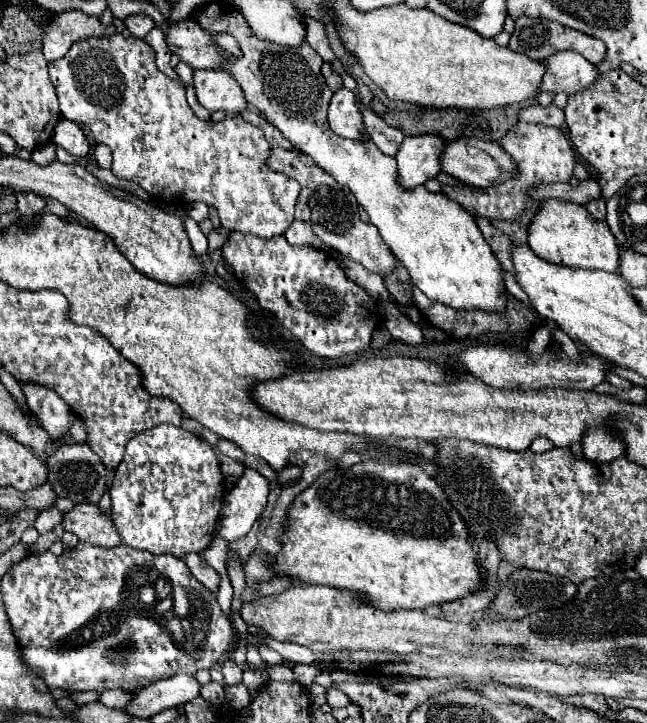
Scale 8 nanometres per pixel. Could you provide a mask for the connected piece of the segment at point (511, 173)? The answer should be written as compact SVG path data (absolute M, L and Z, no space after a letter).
M460 137L446 145L442 153L442 169L458 181L470 183L474 187L492 187L516 177L516 163L512 157L492 141L482 141L476 137Z

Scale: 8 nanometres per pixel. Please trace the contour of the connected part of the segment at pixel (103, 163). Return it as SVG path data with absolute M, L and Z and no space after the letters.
M96 145L94 157L96 157L98 167L102 167L102 169L110 169L110 167L112 167L112 155L110 155L110 149L108 149L108 147Z

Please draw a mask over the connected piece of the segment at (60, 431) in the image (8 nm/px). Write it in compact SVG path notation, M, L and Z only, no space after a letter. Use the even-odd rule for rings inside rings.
M18 381L18 385L24 391L28 407L32 409L32 413L36 415L36 419L40 421L40 425L46 427L46 431L52 437L66 435L68 429L70 429L70 425L74 423L76 415L64 403L64 399L60 399L52 389L44 387L44 385L38 385L38 383Z

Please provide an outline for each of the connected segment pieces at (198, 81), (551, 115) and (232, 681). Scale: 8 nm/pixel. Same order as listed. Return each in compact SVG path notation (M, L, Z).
M194 69L194 89L200 105L212 113L240 113L246 107L240 85L224 69Z
M554 103L548 105L548 107L534 105L534 107L528 107L528 109L520 109L520 121L550 125L550 127L562 127L564 111L560 107L556 107Z
M235 659L225 663L222 673L228 685L236 685L242 681L242 671Z

